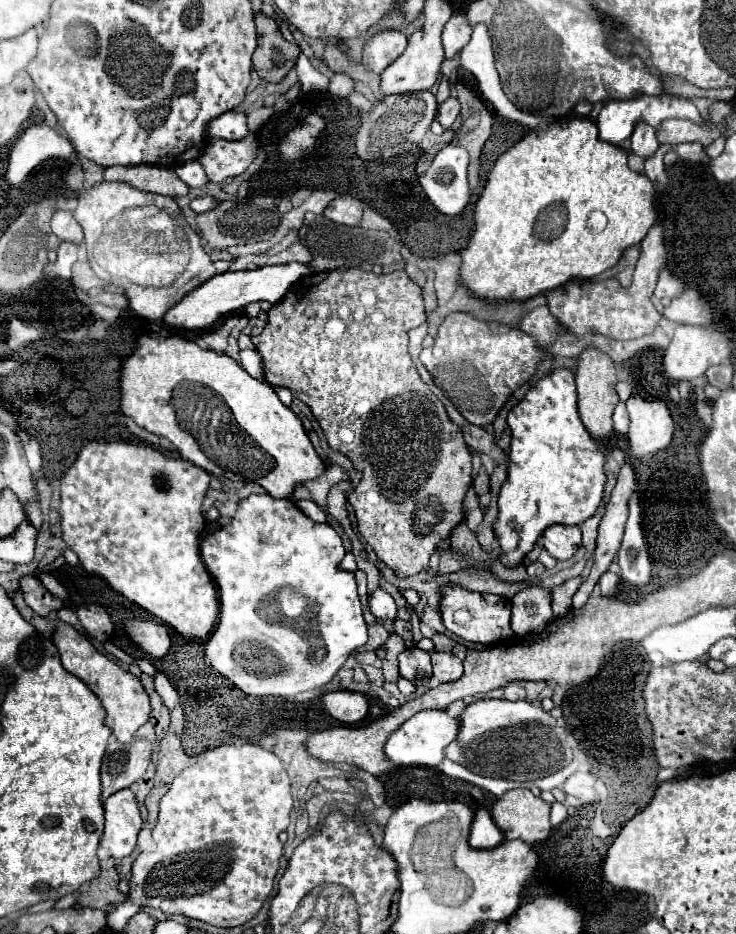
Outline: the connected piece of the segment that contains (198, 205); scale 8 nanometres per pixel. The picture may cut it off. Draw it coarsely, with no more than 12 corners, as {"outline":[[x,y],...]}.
{"outline":[[200,196],[190,202],[196,214],[216,206],[216,198]]}

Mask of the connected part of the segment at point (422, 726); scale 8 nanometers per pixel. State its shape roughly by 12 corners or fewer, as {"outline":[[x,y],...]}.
{"outline":[[422,710],[390,734],[394,766],[434,768],[458,734],[446,710]]}

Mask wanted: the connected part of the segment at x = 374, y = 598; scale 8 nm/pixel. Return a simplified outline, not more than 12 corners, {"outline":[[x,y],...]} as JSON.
{"outline":[[376,588],[368,610],[378,620],[396,618],[394,598]]}

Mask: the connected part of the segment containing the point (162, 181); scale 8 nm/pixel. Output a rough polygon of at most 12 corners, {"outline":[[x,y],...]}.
{"outline":[[144,166],[106,168],[104,180],[124,180],[136,188],[186,196],[174,168]]}

